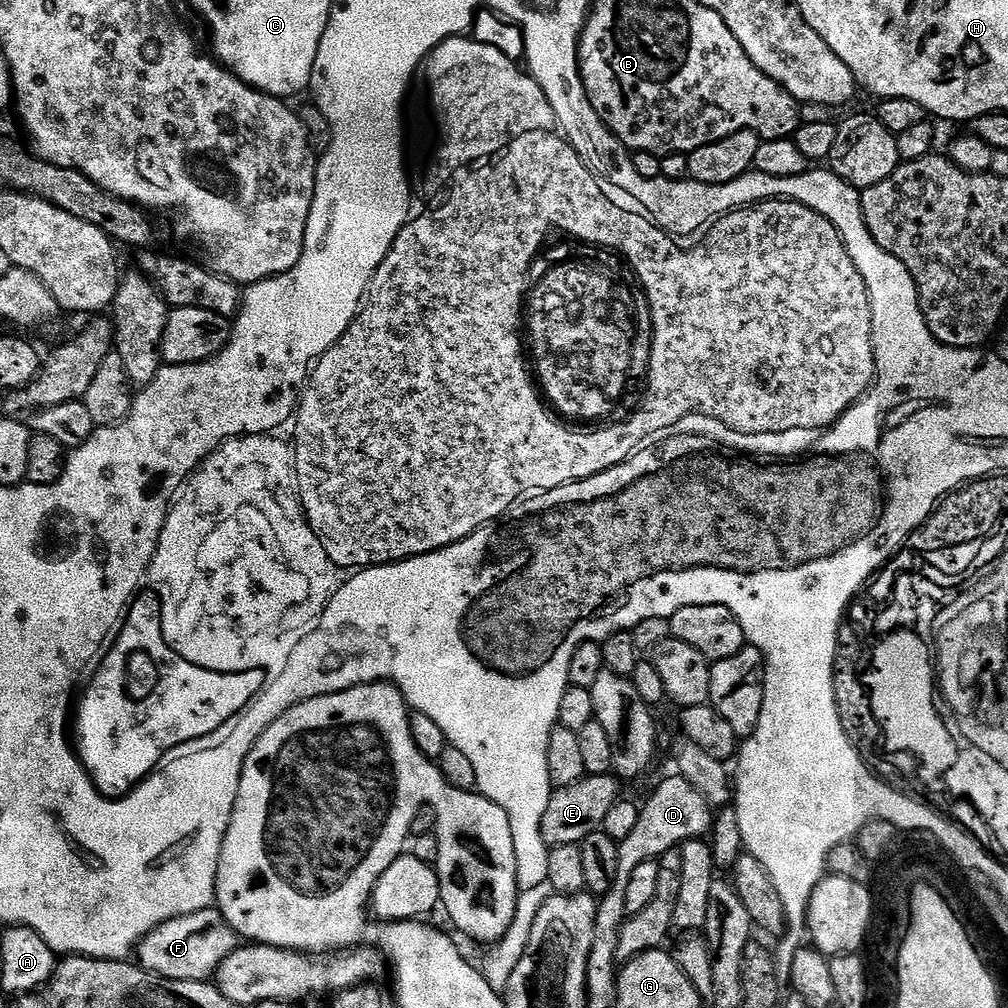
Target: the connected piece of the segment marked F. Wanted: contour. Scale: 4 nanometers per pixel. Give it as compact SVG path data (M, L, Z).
M211 907L162 922L145 934L134 956L139 967L156 976L171 980L207 981L215 977L218 966L237 946L236 931L228 925L222 913Z

